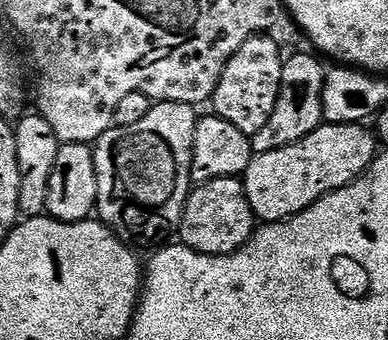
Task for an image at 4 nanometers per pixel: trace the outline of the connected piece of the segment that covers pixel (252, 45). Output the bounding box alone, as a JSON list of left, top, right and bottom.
[213,34,284,137]

